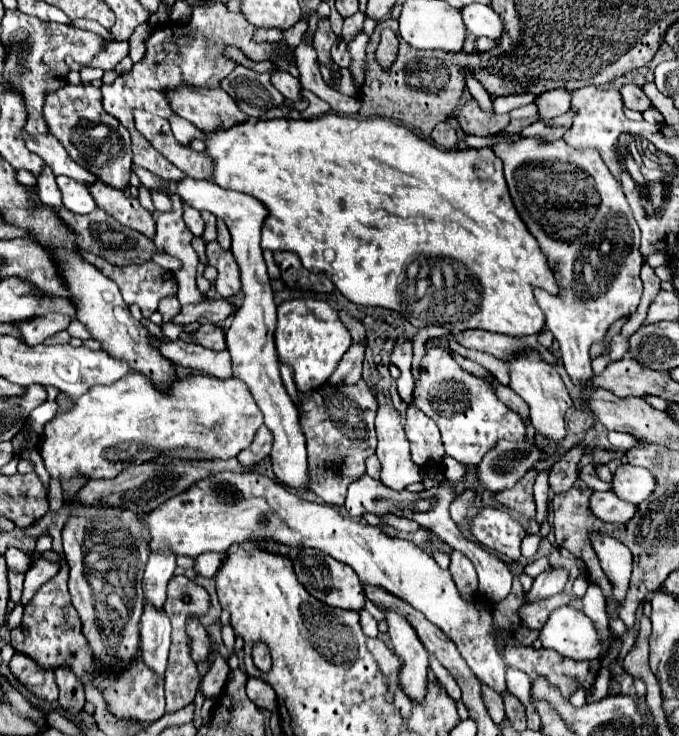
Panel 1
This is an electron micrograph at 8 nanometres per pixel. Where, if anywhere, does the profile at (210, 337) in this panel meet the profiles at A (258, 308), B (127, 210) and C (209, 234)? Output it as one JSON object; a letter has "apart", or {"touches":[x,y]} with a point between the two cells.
{"A":{"touches":[225,340]},"B":"apart","C":"apart"}

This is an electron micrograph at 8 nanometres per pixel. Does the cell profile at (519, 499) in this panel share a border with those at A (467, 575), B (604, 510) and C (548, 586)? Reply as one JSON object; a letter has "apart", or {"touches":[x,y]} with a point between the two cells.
{"A":"apart","B":"apart","C":"apart"}

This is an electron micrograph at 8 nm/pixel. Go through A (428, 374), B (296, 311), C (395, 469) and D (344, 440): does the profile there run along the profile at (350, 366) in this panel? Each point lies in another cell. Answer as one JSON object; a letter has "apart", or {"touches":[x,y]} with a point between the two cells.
{"A":"apart","B":{"touches":[338,363]},"C":"apart","D":{"touches":[343,383]}}

